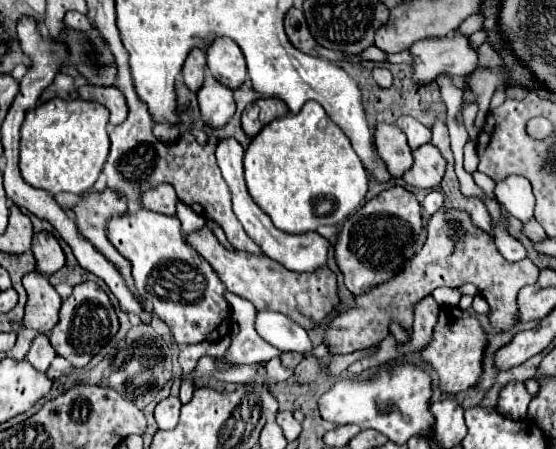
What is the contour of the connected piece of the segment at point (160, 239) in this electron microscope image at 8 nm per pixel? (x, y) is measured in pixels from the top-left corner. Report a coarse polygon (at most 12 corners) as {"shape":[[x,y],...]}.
{"shape":[[176,216],[108,222],[138,292],[178,344],[230,332],[214,268]]}

